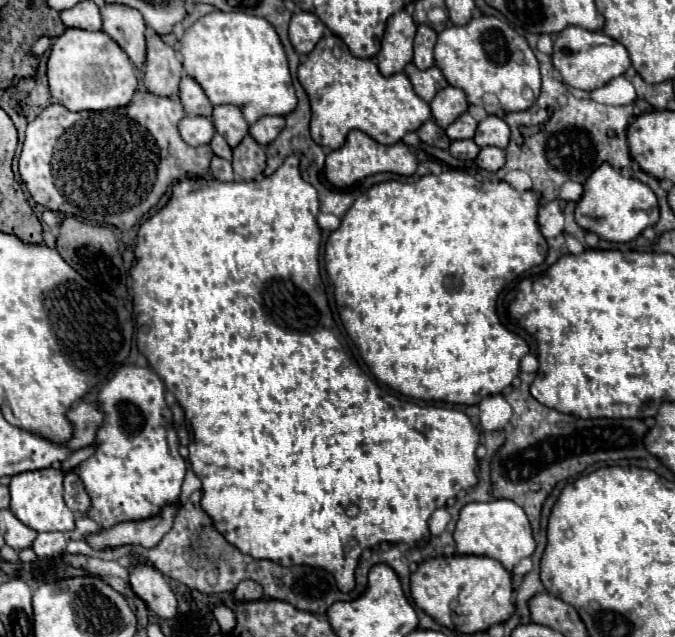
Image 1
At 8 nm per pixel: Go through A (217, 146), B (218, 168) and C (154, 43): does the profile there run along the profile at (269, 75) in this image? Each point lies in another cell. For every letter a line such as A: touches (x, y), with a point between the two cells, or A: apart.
A: apart
B: apart
C: touches (181, 60)

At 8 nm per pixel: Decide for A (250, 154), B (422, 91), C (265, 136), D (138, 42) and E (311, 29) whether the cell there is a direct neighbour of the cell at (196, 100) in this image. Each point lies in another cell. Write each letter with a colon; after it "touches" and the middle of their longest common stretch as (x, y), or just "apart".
A: apart
B: apart
C: apart
D: apart
E: apart

